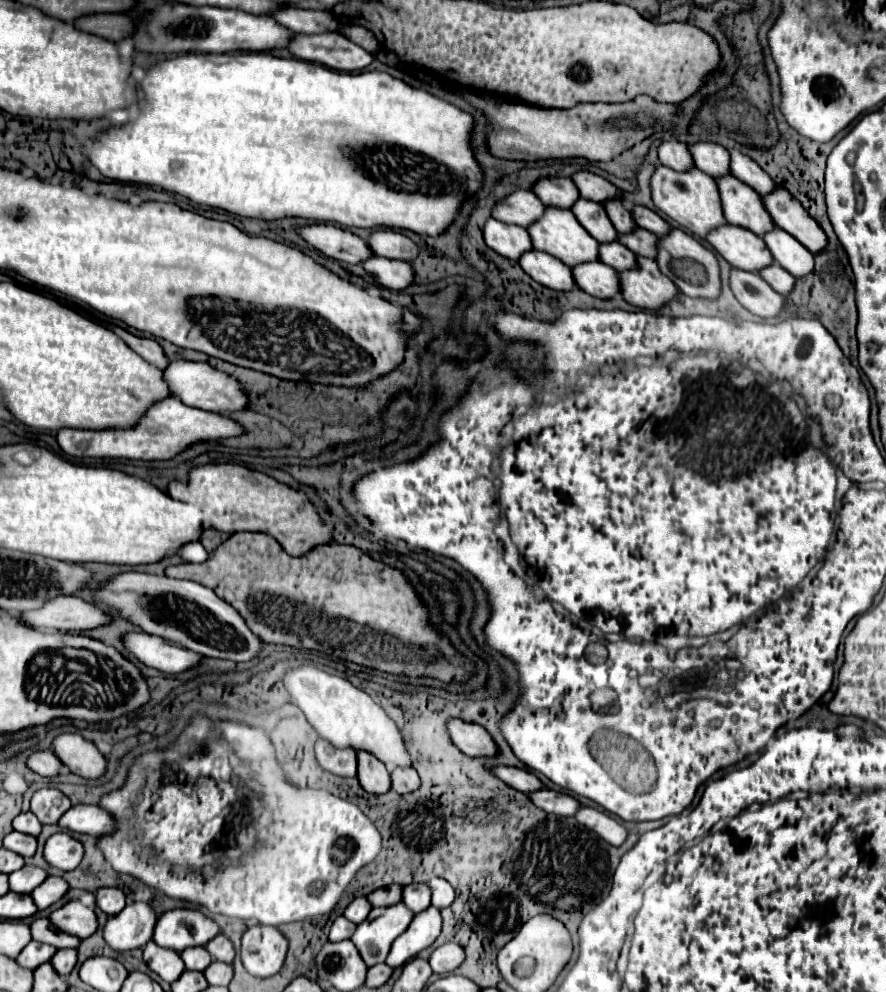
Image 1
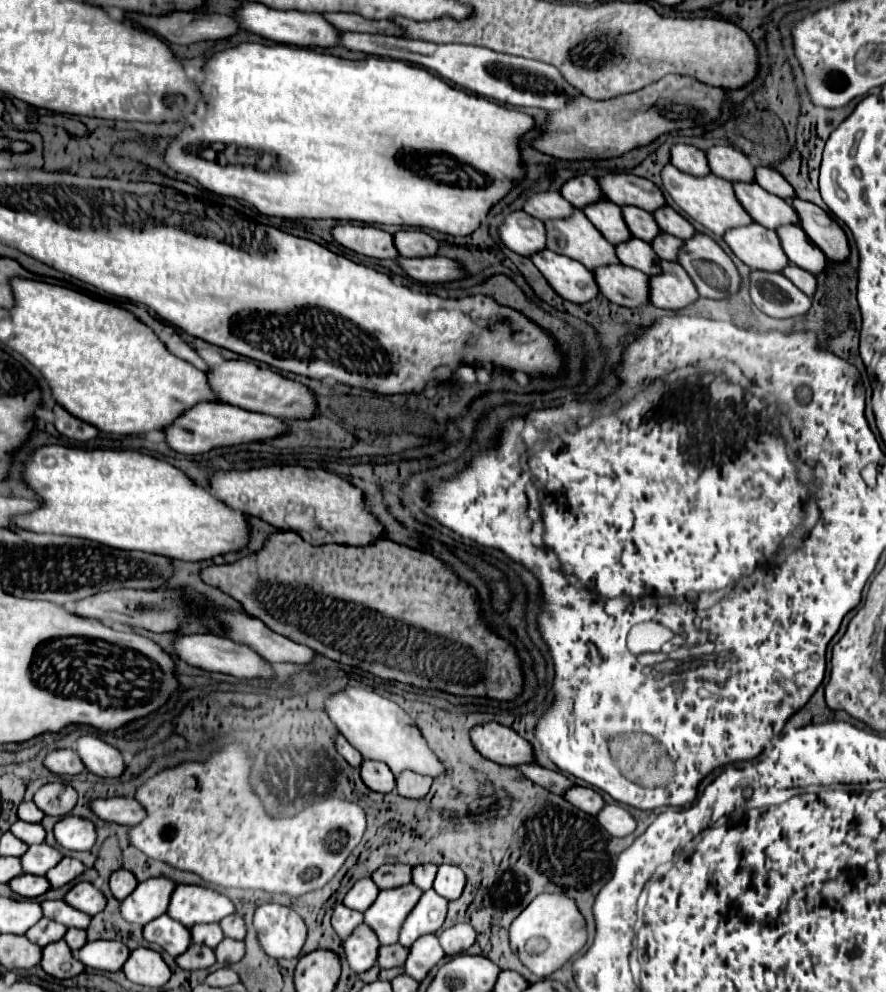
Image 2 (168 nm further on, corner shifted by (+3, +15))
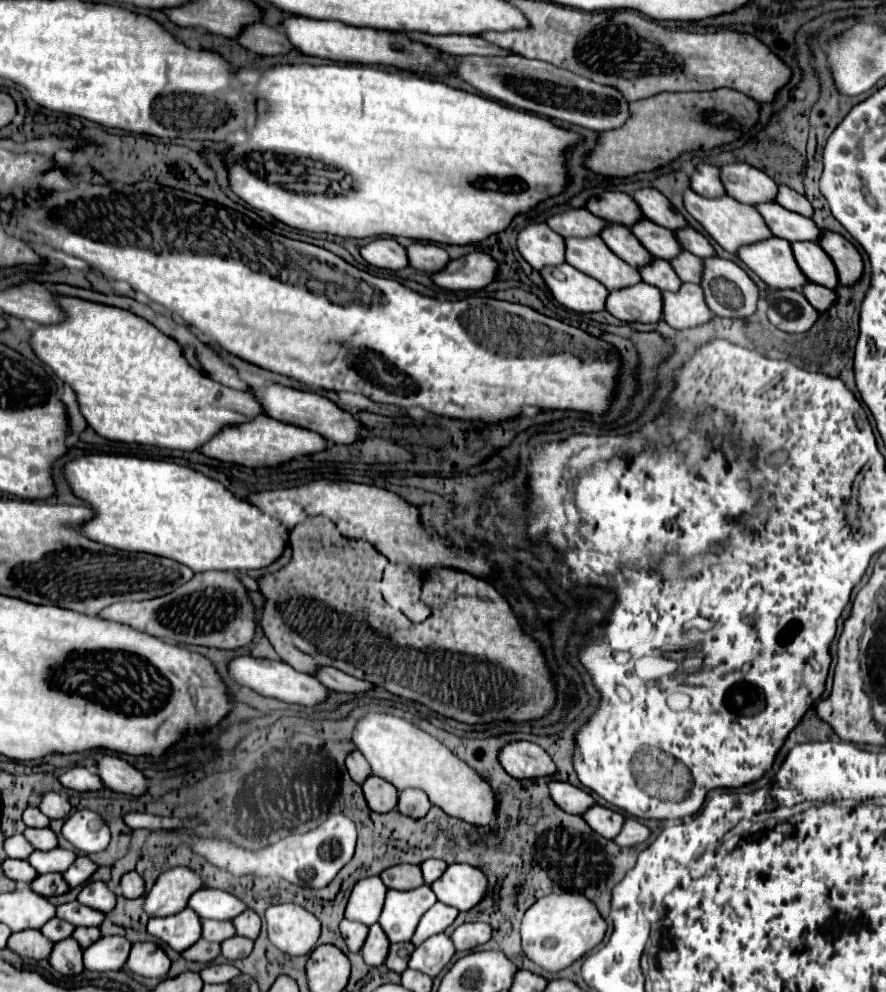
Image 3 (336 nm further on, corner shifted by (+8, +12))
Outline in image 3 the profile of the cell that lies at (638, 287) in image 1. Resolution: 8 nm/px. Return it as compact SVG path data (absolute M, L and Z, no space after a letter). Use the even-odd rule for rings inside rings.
M684 282L678 292L662 292L662 302L662 318L678 330L704 324L712 318L700 286L692 282Z

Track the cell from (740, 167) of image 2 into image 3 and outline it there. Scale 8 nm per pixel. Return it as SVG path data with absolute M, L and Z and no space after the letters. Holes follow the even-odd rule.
M744 162L720 166L720 180L726 194L744 204L772 202L776 196L776 182L762 170Z

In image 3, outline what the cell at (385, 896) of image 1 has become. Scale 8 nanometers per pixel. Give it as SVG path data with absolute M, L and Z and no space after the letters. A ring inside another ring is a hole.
M410 864L392 866L392 868L384 870L380 874L380 880L384 882L386 888L394 888L394 890L412 890L412 888L424 884L420 880L420 868L410 866Z

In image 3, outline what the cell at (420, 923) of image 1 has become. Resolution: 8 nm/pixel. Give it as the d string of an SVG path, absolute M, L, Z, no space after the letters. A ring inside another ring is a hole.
M436 902L436 904L420 918L418 928L416 928L416 932L414 932L414 936L412 936L410 942L412 942L414 946L420 946L422 940L430 938L432 934L444 932L444 930L454 922L456 916L458 916L458 910L456 910L456 908L446 906L446 904L442 904L442 902Z

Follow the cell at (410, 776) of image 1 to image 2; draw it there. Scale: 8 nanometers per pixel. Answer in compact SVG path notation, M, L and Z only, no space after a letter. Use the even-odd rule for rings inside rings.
M405 771L401 773L401 777L397 779L397 793L401 797L409 797L409 799L421 799L425 797L425 793L429 793L433 779L425 777L425 775L417 775L413 771Z

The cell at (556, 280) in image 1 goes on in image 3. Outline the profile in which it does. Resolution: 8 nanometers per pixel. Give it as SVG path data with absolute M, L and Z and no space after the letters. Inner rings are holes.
M570 264L546 266L540 270L552 296L574 312L600 312L608 290L588 274L582 274Z

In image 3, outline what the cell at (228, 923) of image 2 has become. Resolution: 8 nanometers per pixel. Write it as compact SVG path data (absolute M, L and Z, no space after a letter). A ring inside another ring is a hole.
M246 910L242 914L238 914L234 920L232 920L234 928L236 928L236 936L244 936L244 938L250 938L250 940L256 940L258 932L260 932L260 926L262 926L262 918L252 912L252 910Z

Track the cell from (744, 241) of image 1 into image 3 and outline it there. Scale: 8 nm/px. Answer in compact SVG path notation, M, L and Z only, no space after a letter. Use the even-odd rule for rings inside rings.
M772 236L740 246L736 256L770 288L800 288L800 284L806 284L804 274L796 268L796 260L792 260L788 240Z

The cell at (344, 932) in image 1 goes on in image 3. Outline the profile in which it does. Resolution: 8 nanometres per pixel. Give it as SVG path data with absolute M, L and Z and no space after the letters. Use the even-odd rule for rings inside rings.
M342 920L340 922L340 934L348 946L350 952L358 952L360 944L364 944L364 936L368 934L368 926L360 924L360 922L350 922L350 920Z

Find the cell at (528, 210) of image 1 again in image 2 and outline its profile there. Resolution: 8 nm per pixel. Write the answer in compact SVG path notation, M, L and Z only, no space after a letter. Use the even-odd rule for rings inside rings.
M549 191L549 193L539 193L533 195L527 203L525 203L525 213L541 219L541 221L549 221L549 219L565 219L573 215L573 205L569 205L569 201L565 201L559 193Z

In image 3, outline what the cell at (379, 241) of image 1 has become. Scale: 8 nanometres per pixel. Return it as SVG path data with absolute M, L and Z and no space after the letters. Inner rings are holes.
M412 242L406 248L406 254L408 264L424 272L436 272L438 268L444 268L444 264L450 260L444 248L428 242Z

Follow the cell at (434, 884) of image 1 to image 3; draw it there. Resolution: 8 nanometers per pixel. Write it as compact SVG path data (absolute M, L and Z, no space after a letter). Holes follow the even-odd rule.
M452 864L430 888L440 902L458 910L468 910L480 900L480 896L484 896L486 880L480 870L468 864Z

